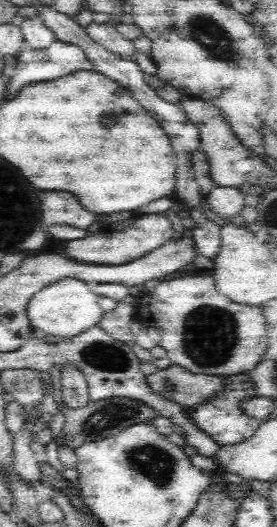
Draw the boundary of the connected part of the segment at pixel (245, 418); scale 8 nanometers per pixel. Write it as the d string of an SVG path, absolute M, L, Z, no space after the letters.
M240 372L232 376L224 376L227 388L218 396L210 398L208 401L198 404L190 410L192 422L202 431L204 431L212 440L219 445L233 445L248 440L256 432L259 423L255 423L239 405L242 400L252 400L258 398L254 393L253 382L249 377L249 372Z

